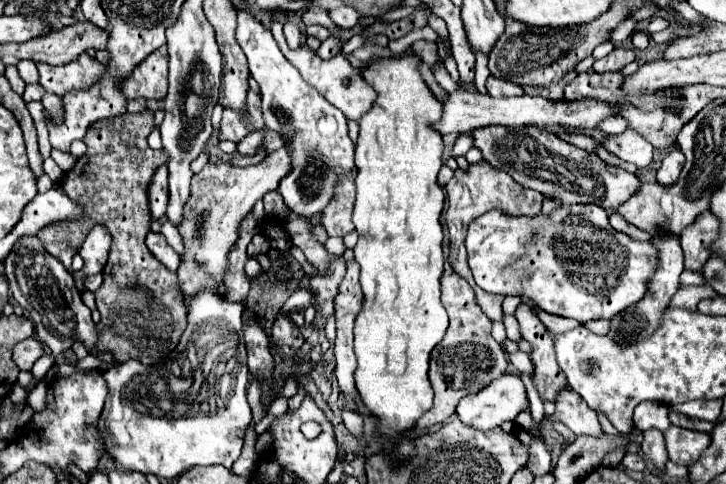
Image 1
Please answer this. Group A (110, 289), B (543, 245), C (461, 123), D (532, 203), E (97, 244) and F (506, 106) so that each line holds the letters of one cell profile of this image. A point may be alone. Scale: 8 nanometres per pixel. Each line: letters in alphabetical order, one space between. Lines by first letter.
A
B
C F
D
E

